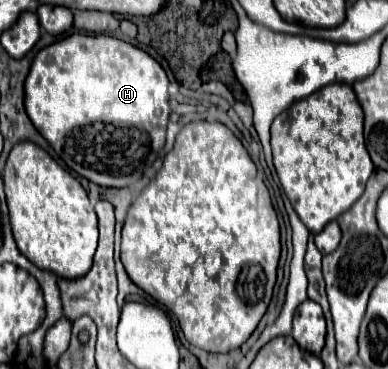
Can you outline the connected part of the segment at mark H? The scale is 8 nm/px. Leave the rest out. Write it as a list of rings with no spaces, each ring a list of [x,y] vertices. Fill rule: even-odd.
[[[72,33],[44,49],[40,49],[32,61],[30,73],[24,81],[24,109],[32,121],[32,125],[38,129],[38,133],[50,143],[50,147],[56,151],[56,155],[80,177],[102,185],[102,187],[128,187],[130,183],[138,181],[142,177],[142,171],[152,167],[152,163],[156,161],[160,149],[164,147],[166,141],[166,123],[168,123],[168,115],[170,115],[170,107],[168,107],[168,77],[164,73],[164,69],[160,67],[160,63],[156,59],[152,59],[146,51],[124,43],[116,37],[110,35],[84,35],[84,33]]]

